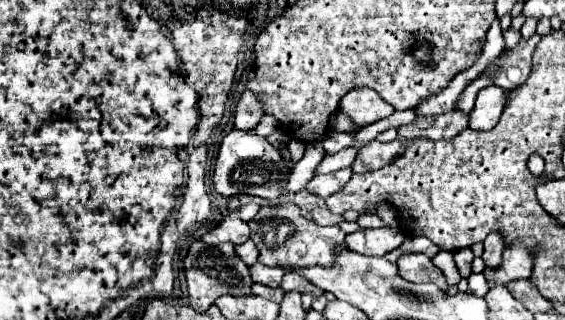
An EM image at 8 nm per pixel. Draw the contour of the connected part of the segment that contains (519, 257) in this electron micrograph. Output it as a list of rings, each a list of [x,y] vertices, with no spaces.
[[[523,246],[505,248],[501,268],[485,270],[485,278],[491,288],[497,284],[509,284],[515,278],[529,278],[531,276],[531,262],[533,262],[533,258],[527,250],[523,250]]]

